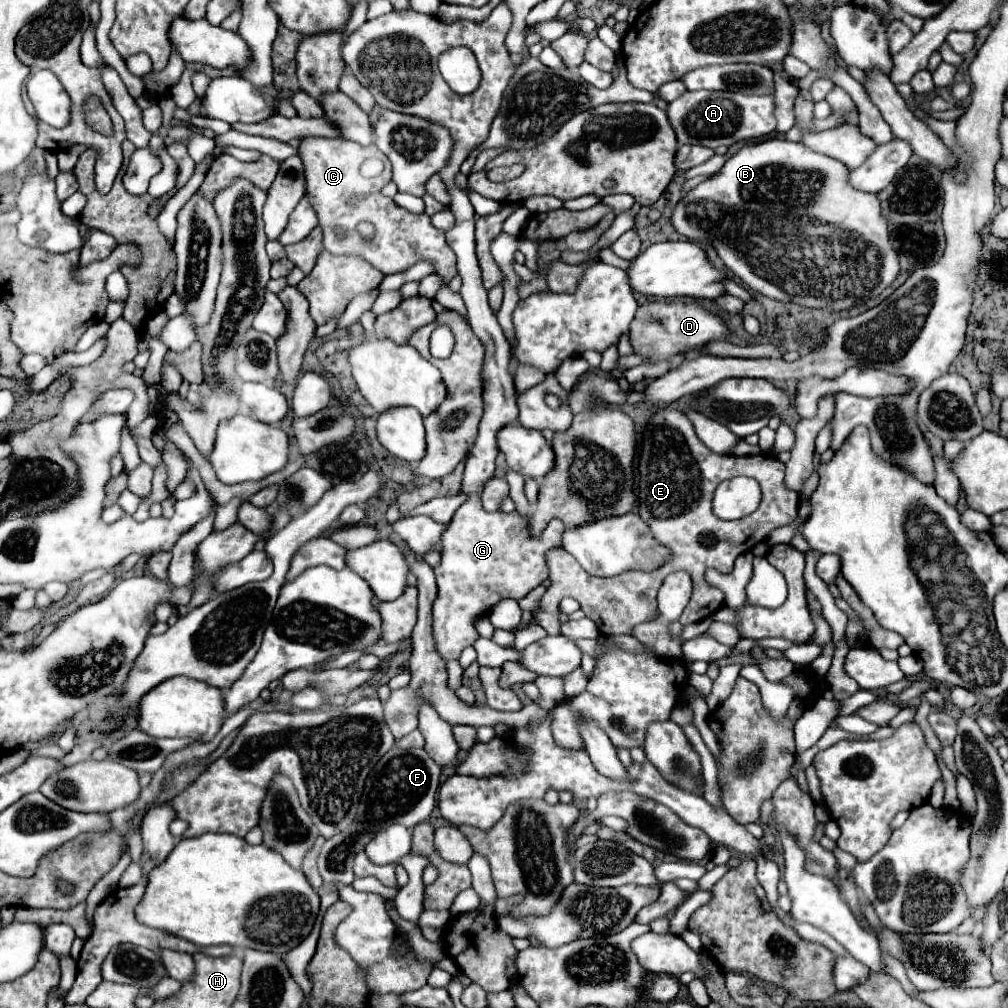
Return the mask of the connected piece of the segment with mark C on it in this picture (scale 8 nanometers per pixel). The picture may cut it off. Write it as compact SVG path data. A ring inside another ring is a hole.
M303 138L301 146L299 146L299 156L305 164L306 195L319 218L319 226L323 228L325 250L329 250L331 254L359 254L367 262L371 262L377 270L381 270L383 274L405 272L413 264L427 260L435 266L435 274L439 274L445 284L449 284L449 280L453 276L457 276L457 260L455 260L453 250L445 242L445 232L437 230L429 222L429 216L425 212L421 212L421 216L407 212L405 208L397 206L393 202L393 198L387 198L381 194L381 188L391 180L391 162L385 158L385 154L375 144L361 146L361 144L345 140L345 138ZM353 196L359 198L359 204L355 204L355 206L349 204L349 198L353 198ZM363 220L373 222L373 226L375 226L375 236L369 242L365 242L361 238L361 234L357 232L357 224ZM335 226L345 230L345 238L335 236L335 232L333 232Z

